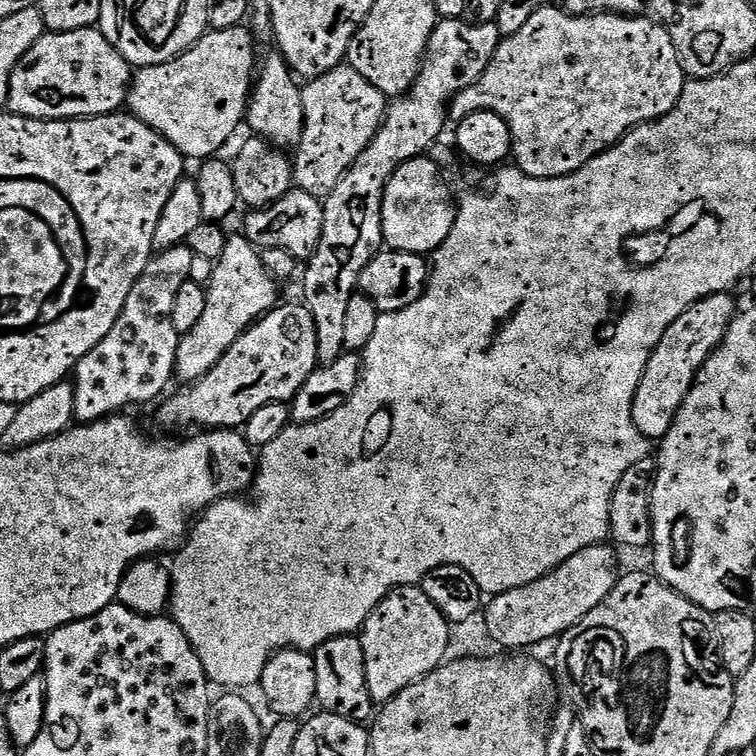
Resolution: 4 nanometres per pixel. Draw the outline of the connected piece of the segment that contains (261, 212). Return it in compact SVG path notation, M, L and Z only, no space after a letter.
M293 188L267 208L253 209L247 214L242 234L258 250L284 249L293 253L297 260L308 260L320 245L325 224L323 203L304 189Z

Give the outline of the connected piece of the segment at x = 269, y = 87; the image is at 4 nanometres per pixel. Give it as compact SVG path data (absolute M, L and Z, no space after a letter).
M273 52L262 62L246 113L247 127L251 127L257 137L284 150L299 147L304 137L303 91L297 84L288 62L278 52Z

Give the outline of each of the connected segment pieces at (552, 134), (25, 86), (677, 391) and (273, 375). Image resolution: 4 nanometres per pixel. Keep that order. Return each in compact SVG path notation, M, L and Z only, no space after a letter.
M559 6L543 8L518 30L518 34L505 36L501 39L498 50L486 66L482 78L474 86L464 88L457 92L450 101L450 116L453 121L459 122L475 112L493 112L503 118L512 127L512 156L515 167L525 172L530 178L545 180L546 178L558 178L566 174L574 174L582 166L586 166L598 154L602 154L608 148L613 148L627 132L637 128L640 124L651 124L654 120L661 120L682 98L682 90L686 83L686 73L684 62L680 59L680 51L676 49L676 43L672 40L671 31L661 21L649 18L641 14L617 14L615 12L601 11L596 16L571 16L568 12L563 12Z
M93 26L41 36L32 51L12 72L7 111L35 120L79 120L89 116L111 116L125 107L134 79L132 65Z
M719 292L699 300L693 308L687 308L670 326L670 330L662 334L646 366L640 388L636 392L634 410L631 411L634 415L634 426L638 427L638 432L647 440L659 442L669 432L681 410L682 402L696 381L697 374L709 355L722 342L735 316L735 299L727 292Z
M303 303L283 304L240 336L203 379L184 386L177 396L169 395L159 405L160 420L166 427L181 424L196 428L192 430L240 430L262 406L288 404L300 395L304 383L318 367L318 334L315 318Z

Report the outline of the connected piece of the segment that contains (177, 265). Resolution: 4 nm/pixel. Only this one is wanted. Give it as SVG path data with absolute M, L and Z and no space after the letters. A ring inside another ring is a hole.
M186 246L171 248L153 255L152 261L146 266L144 275L138 278L134 290L130 290L130 298L126 298L126 306L122 310L118 322L114 322L114 330L110 330L110 334L106 334L106 338L102 338L102 342L106 342L106 350L152 352L150 388L148 388L148 360L146 360L146 366L142 368L142 372L146 370L146 380L142 380L142 388L138 388L130 394L126 390L116 392L112 398L114 402L110 402L110 404L100 402L102 406L92 406L92 404L86 406L88 402L76 400L75 419L81 425L93 424L96 420L123 413L128 410L124 408L132 408L135 404L148 404L151 400L156 399L159 401L169 391L169 389L167 390L168 383L176 376L176 355L180 349L181 338L181 333L177 332L174 326L174 300L178 298L178 292L182 290L182 286L189 283L192 258L192 251ZM144 382L146 382L146 390L144 390Z

